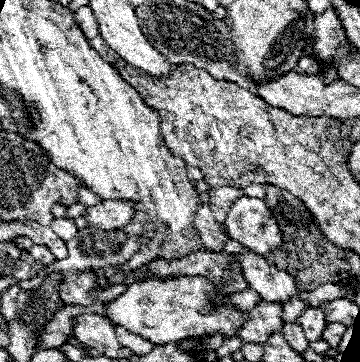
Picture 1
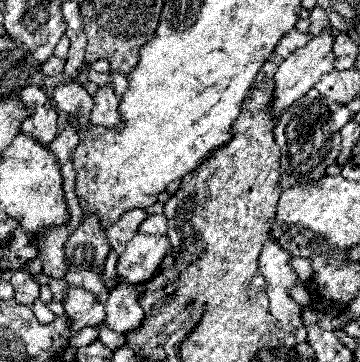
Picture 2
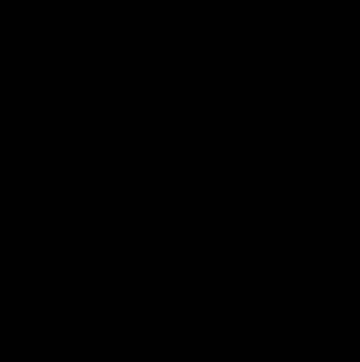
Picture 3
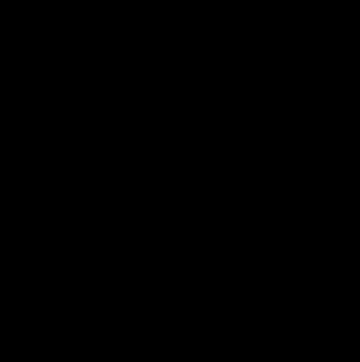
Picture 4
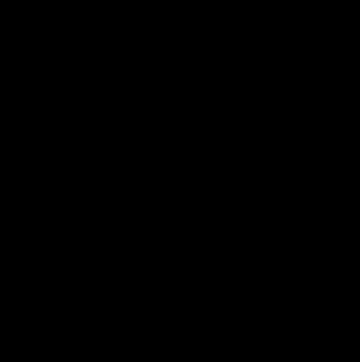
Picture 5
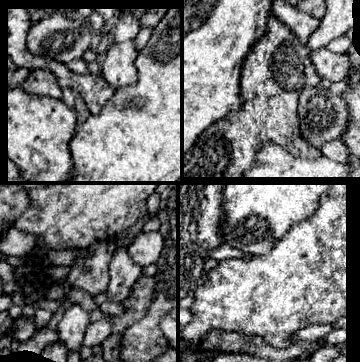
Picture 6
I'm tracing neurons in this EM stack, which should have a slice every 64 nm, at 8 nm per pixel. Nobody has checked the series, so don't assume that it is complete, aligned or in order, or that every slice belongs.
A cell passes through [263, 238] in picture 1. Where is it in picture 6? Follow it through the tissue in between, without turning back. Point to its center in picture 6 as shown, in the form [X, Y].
[145, 250]

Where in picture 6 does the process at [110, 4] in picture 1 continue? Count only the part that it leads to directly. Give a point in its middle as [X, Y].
[345, 0]

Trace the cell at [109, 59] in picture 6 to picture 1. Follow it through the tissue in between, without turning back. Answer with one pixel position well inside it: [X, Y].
[108, 215]

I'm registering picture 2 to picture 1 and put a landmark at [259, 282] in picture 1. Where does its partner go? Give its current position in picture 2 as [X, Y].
[120, 288]

